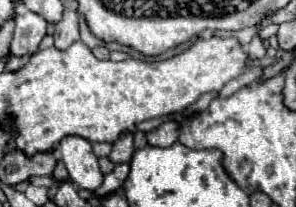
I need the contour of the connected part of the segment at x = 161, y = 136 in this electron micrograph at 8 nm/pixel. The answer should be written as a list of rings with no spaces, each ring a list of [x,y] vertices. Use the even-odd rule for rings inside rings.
[[[164,122],[146,134],[146,138],[152,146],[172,146],[178,140],[178,136],[180,136],[178,122]]]

